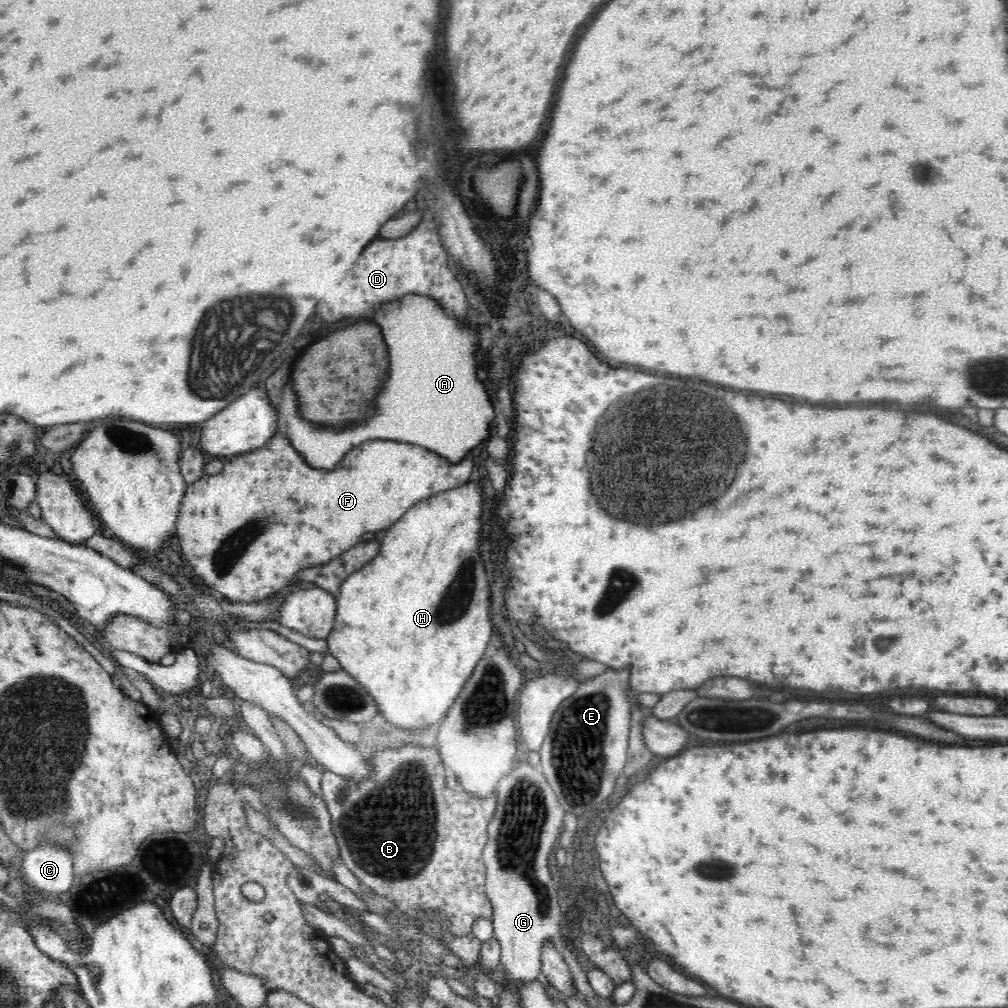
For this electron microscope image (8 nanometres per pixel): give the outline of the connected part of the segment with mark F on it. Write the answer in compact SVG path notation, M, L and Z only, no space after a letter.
M279 430L266 446L235 455L235 458L224 464L220 474L203 474L200 480L187 485L181 509L177 514L176 528L174 530L176 532L175 536L179 540L182 559L192 568L192 572L198 578L199 584L209 586L214 592L222 594L223 598L228 602L254 604L254 602L262 602L264 598L270 598L270 596L284 591L286 586L298 580L297 575L301 572L300 570L328 564L333 558L344 554L355 544L361 542L361 538L366 532L376 533L379 530L389 529L417 502L463 485L470 478L472 472L474 472L474 460L470 456L456 464L455 462L448 462L448 460L440 458L438 454L428 452L426 448L420 448L420 446L410 446L410 444L400 444L400 442L382 442L382 440L369 441L353 448L348 454L342 456L342 460L338 462L334 470L318 470L310 466L309 463L306 466L305 458L297 450L294 450L293 446L290 446L290 441L286 437L282 437Z

